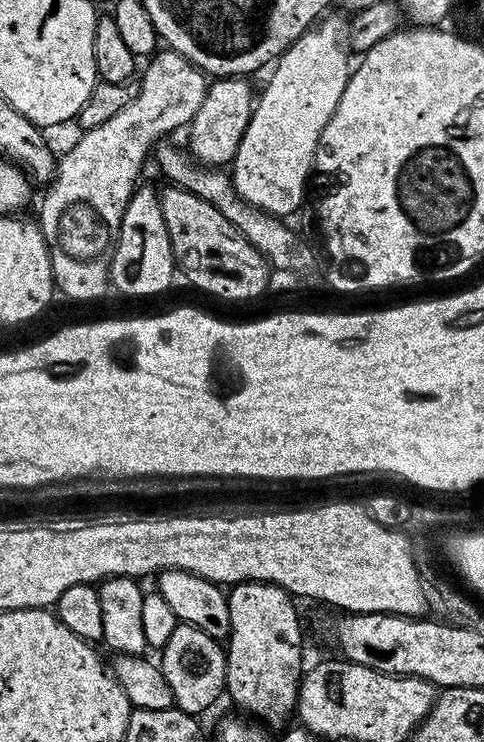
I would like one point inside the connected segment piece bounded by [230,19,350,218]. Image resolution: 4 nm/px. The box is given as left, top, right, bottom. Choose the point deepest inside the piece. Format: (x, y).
(278, 151)

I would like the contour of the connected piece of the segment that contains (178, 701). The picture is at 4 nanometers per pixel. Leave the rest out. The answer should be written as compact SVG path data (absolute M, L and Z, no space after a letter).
M177 623L174 634L170 634L170 642L159 649L158 663L166 682L170 686L170 694L175 707L199 717L219 696L223 697L228 682L228 658L221 641L210 634L198 630L189 624Z

